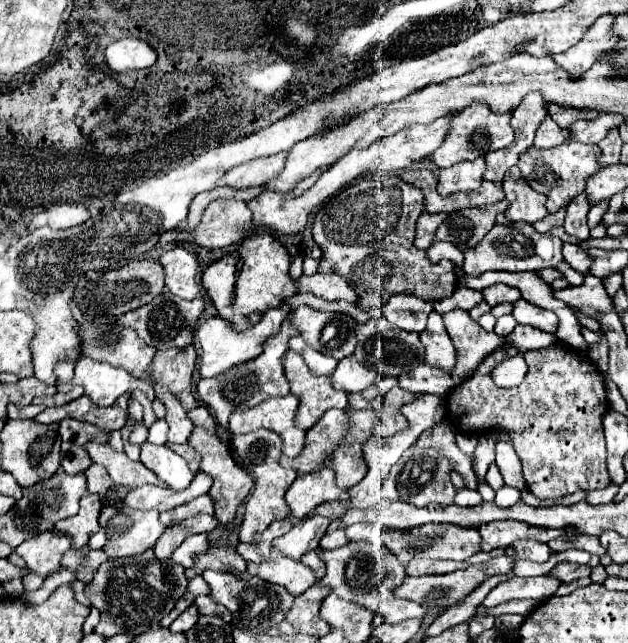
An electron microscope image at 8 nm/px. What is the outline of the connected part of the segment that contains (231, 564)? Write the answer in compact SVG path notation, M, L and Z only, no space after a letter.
M209 547L207 553L195 557L195 567L189 569L189 573L201 573L205 569L217 569L217 571L239 571L243 573L247 569L247 563L243 561L243 557L239 553L235 553L233 549L227 547Z

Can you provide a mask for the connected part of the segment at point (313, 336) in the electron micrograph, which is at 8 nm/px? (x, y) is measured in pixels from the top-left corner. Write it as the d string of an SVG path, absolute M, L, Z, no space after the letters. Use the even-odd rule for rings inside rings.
M299 307L293 313L293 325L313 349L335 359L353 355L357 347L357 321L345 313L323 313L311 307Z

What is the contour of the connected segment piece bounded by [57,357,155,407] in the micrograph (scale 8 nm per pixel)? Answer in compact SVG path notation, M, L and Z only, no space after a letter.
M81 357L75 363L75 377L65 385L57 385L57 391L65 393L75 385L81 385L85 389L85 395L101 407L113 405L125 391L131 389L141 389L147 393L151 401L155 399L153 385L149 381L137 379L129 375L125 369L111 367L109 363L93 361L89 357Z

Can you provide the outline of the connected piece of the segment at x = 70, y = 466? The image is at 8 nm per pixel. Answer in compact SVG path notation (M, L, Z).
M65 419L59 423L59 435L63 439L61 447L61 467L67 475L79 475L91 465L91 457L85 451L87 441L109 441L105 431L91 423L81 423L77 419Z

